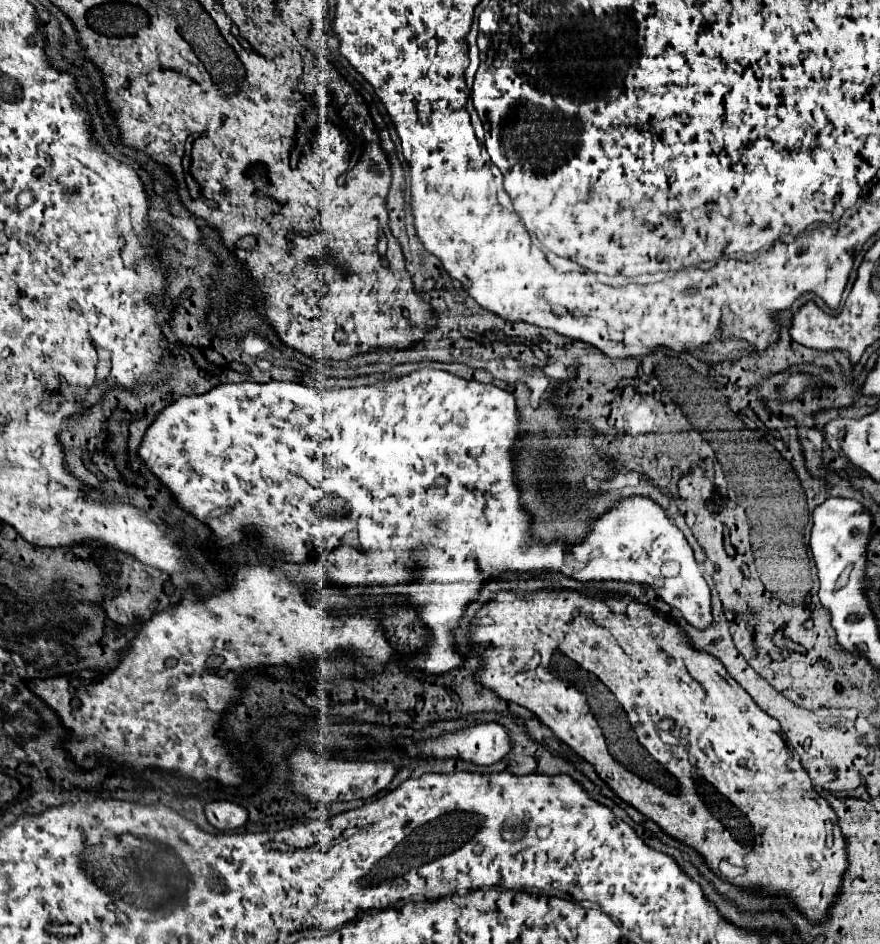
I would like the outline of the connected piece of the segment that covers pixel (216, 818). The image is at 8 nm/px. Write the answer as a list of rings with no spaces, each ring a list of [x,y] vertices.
[[[211,801],[205,805],[205,815],[207,815],[209,823],[217,829],[237,829],[247,821],[249,811],[245,807],[241,807],[239,803]]]

